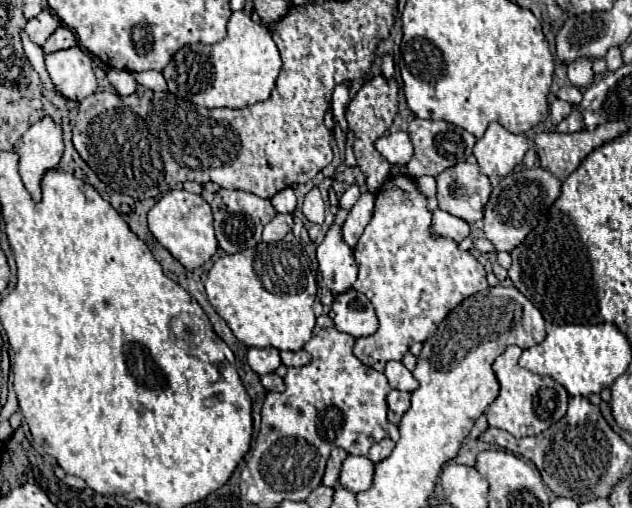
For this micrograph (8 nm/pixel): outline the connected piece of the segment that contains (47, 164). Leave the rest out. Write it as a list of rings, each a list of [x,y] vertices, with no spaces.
[[[43,117],[33,123],[17,143],[19,175],[27,191],[41,199],[41,177],[47,169],[55,169],[63,155],[63,129],[53,117]]]

